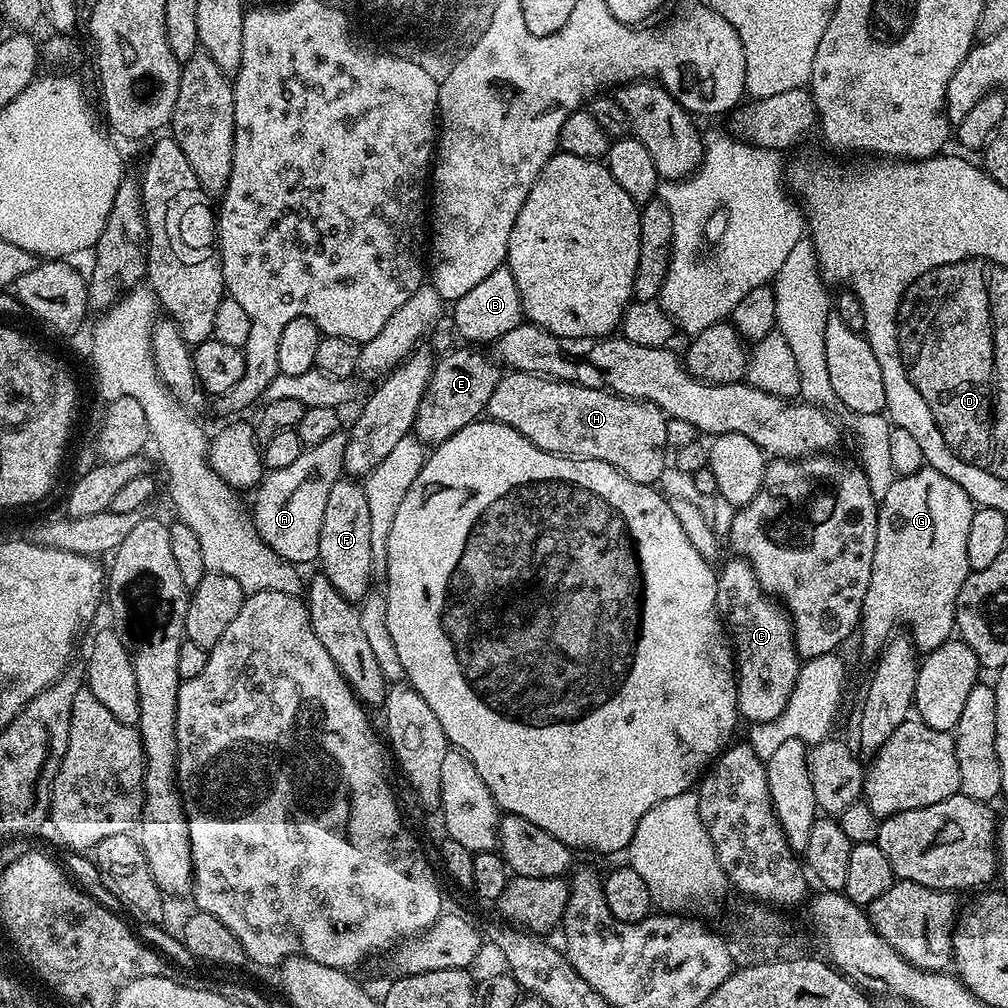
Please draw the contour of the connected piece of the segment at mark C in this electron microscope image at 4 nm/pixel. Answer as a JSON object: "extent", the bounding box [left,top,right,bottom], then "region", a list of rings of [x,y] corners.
{"extent":[716,558,800,723],"region":[[[731,558],[719,565],[716,578],[716,611],[732,643],[737,669],[737,713],[749,723],[772,721],[785,709],[800,667],[791,620],[787,611],[758,582],[747,560]]]}

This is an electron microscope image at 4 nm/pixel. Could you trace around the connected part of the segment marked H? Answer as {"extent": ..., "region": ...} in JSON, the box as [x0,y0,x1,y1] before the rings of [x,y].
{"extent":[486,370,670,485],"region":[[[512,370],[501,375],[498,386],[494,386],[486,412],[491,419],[518,430],[518,434],[542,450],[555,456],[570,456],[574,460],[604,460],[626,478],[639,484],[655,485],[656,479],[664,472],[664,463],[668,464],[670,460],[666,436],[669,417],[658,406],[644,400],[629,400],[603,388],[587,388],[566,380],[554,380],[551,376],[535,376]]]}

